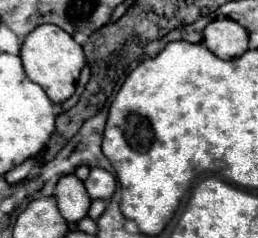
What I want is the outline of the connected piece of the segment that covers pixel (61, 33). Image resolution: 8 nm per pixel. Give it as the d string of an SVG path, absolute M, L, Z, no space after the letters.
M40 25L36 27L22 43L22 51L20 51L22 63L24 63L24 71L26 75L38 83L46 95L54 101L54 103L62 103L68 97L74 95L76 91L76 83L80 77L80 71L84 67L84 51L82 45L78 45L72 35L68 35L64 29L60 29L58 25Z

